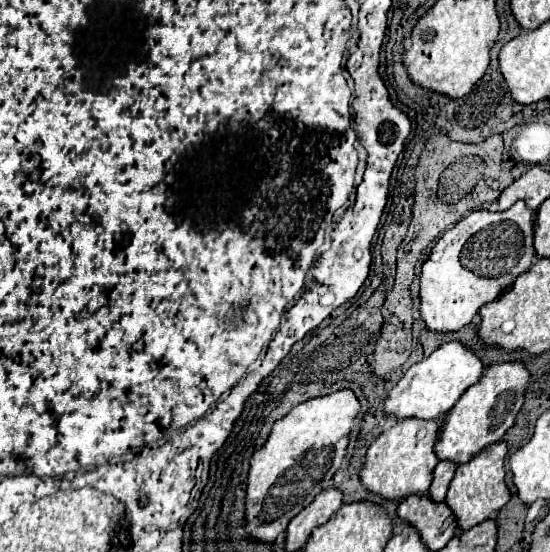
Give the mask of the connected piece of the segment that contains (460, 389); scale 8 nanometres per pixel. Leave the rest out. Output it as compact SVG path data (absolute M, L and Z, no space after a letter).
M452 340L436 348L426 360L410 366L410 370L404 374L404 378L390 390L388 402L384 402L384 410L396 418L422 418L422 420L434 420L438 416L444 416L458 398L482 378L486 364L460 340Z

